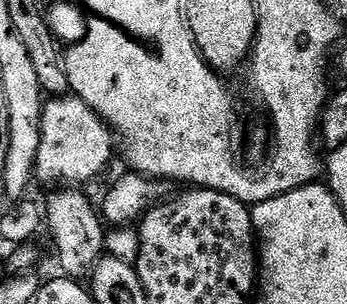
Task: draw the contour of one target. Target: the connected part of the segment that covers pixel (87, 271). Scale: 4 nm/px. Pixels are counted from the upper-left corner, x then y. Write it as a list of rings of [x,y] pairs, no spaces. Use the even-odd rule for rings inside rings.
[[[57,189],[43,207],[43,215],[47,220],[47,231],[53,238],[53,247],[57,250],[57,263],[61,266],[60,274],[66,279],[78,281],[92,280],[97,263],[106,254],[106,224],[99,214],[98,208],[84,195],[81,189]]]

